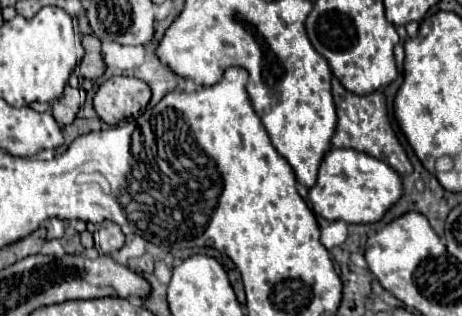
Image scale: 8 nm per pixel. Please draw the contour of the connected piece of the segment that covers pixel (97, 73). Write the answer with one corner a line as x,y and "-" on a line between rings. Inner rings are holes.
93,35
83,37
83,47
85,47
85,57
77,67
77,73
85,79
95,81
105,73
105,61
101,55
101,41

